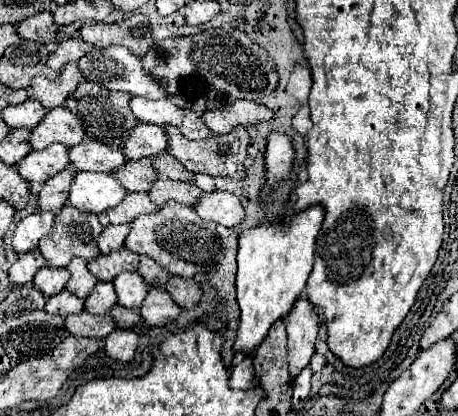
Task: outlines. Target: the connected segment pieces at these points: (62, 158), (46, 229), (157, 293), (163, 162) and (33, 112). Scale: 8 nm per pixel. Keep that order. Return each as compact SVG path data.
M51 144L41 152L31 152L29 156L25 156L17 164L17 170L31 184L43 184L57 172L65 170L69 164L69 148L65 148L63 144Z
M35 212L19 220L13 232L13 248L17 254L25 254L37 248L39 240L51 232L55 222L55 212Z
M153 288L147 294L139 312L149 326L165 326L177 320L177 316L181 314L181 308L175 304L171 294L165 292L165 288Z
M169 152L155 156L153 162L155 170L161 174L161 178L171 178L171 180L183 180L183 182L193 182L195 174L189 172L177 158L173 158Z
M25 100L19 106L9 106L3 112L3 120L9 124L9 128L35 128L43 116L47 114L47 108L41 106L39 100Z

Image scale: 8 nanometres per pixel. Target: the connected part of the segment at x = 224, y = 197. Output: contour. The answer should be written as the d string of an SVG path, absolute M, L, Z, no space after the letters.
M229 192L203 194L195 212L201 218L213 220L213 222L223 224L227 228L241 224L243 218L245 218L245 210L241 206L241 200L235 194L229 194Z

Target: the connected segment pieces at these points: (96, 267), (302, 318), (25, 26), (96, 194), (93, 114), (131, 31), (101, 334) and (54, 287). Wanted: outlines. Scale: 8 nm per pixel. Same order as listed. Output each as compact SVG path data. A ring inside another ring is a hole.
M121 248L117 252L111 252L111 254L101 254L99 258L95 258L93 262L87 264L91 274L97 278L97 280L103 280L103 282L111 282L115 280L121 272L137 272L139 268L139 254L133 254L129 252L127 248Z
M305 294L293 306L293 312L287 316L287 364L291 378L297 378L299 372L309 364L311 356L315 354L315 340L319 328L319 316L315 308L309 304Z
M41 12L37 16L31 16L29 20L23 20L19 26L17 26L17 32L21 34L21 38L25 40L35 40L35 42L41 42L41 44L53 44L57 38L57 32L61 28L55 24L51 12Z
M77 172L69 194L69 202L73 208L81 212L103 214L121 204L125 196L127 190L117 182L113 174Z
M85 80L85 82L81 82L79 90L73 92L73 96L65 102L65 108L69 108L73 114L83 118L83 122L87 122L87 126L83 126L83 128L89 138L115 146L115 148L121 148L123 142L129 138L131 130L139 124L129 108L129 102L131 102L131 94L127 94L127 92L111 92L111 90L101 88L95 82Z
M135 14L117 24L83 24L79 34L95 48L107 48L115 44L129 48L135 56L145 56L155 44L149 18L145 14Z
M83 310L81 314L67 316L67 318L65 318L65 328L67 328L67 332L71 332L73 336L107 338L107 336L117 328L117 324L113 322L113 318L111 318L109 314L95 316L95 314L89 314L87 310Z
M45 266L45 268L41 268L35 274L33 284L45 296L55 296L55 294L59 294L65 288L65 284L69 282L69 278L71 278L71 274L69 274L67 268L51 268L51 266Z

